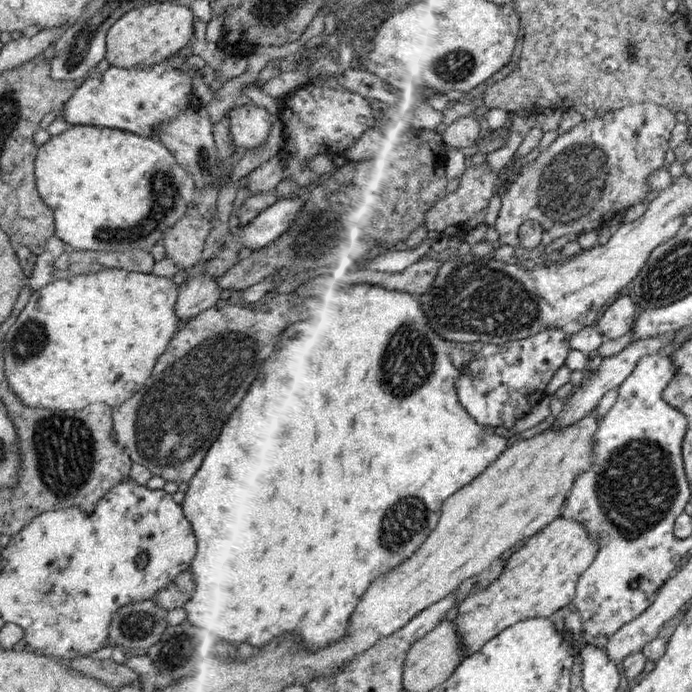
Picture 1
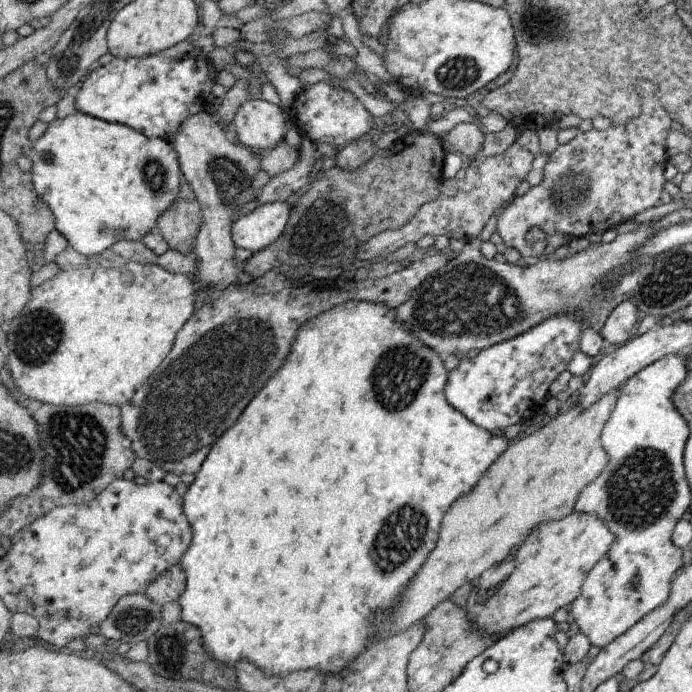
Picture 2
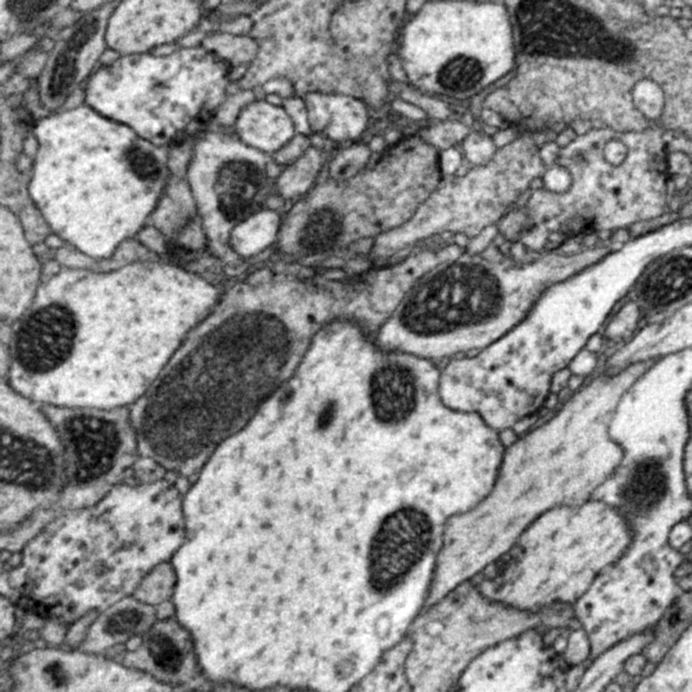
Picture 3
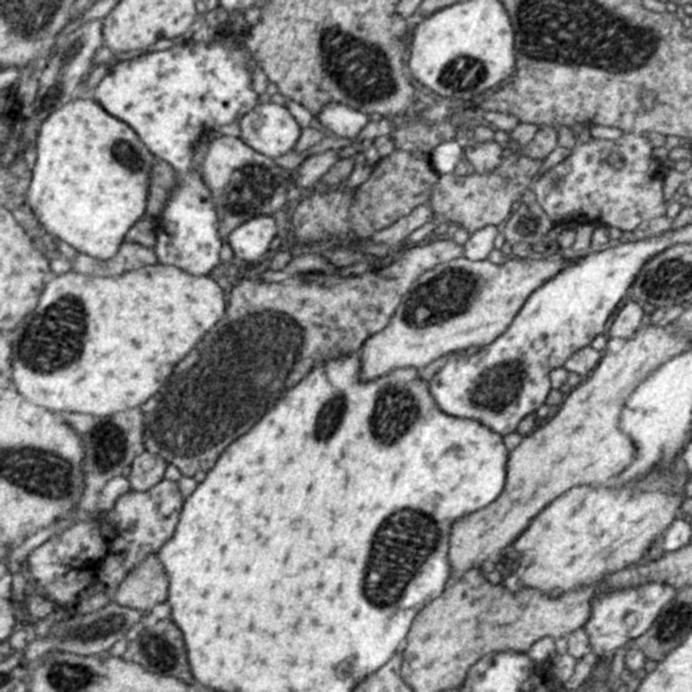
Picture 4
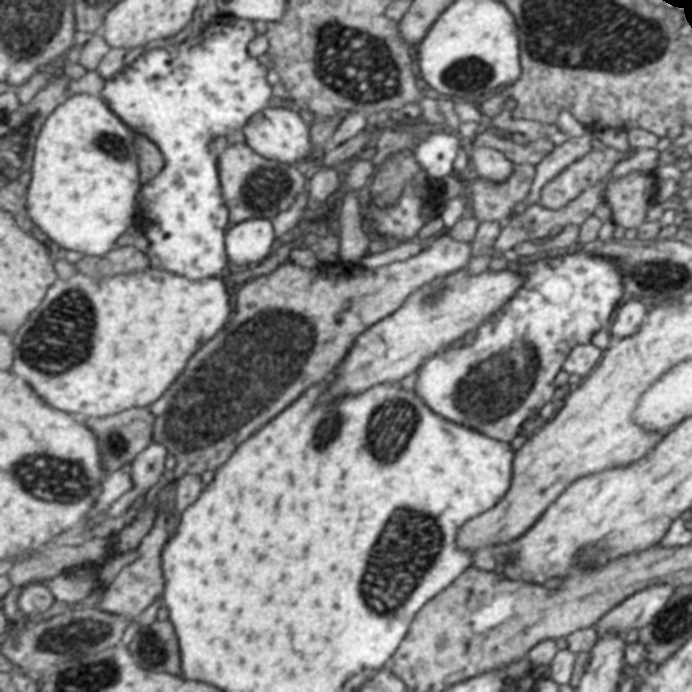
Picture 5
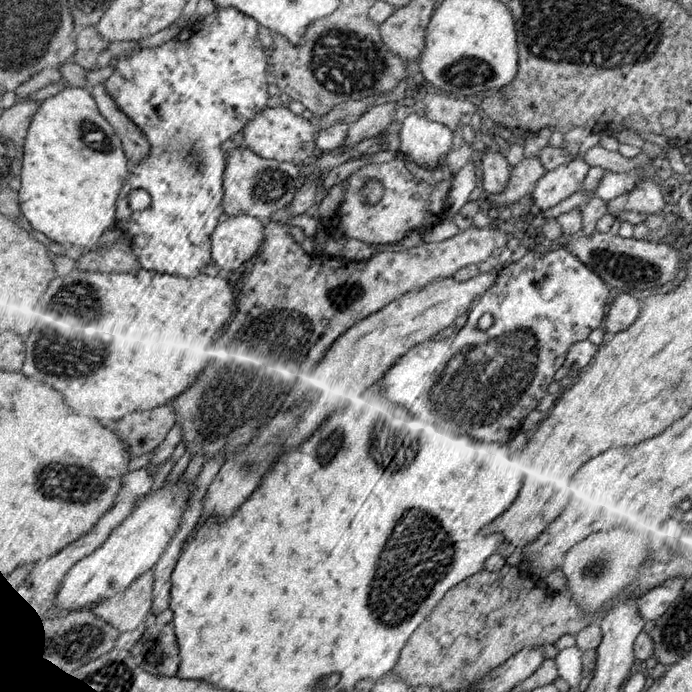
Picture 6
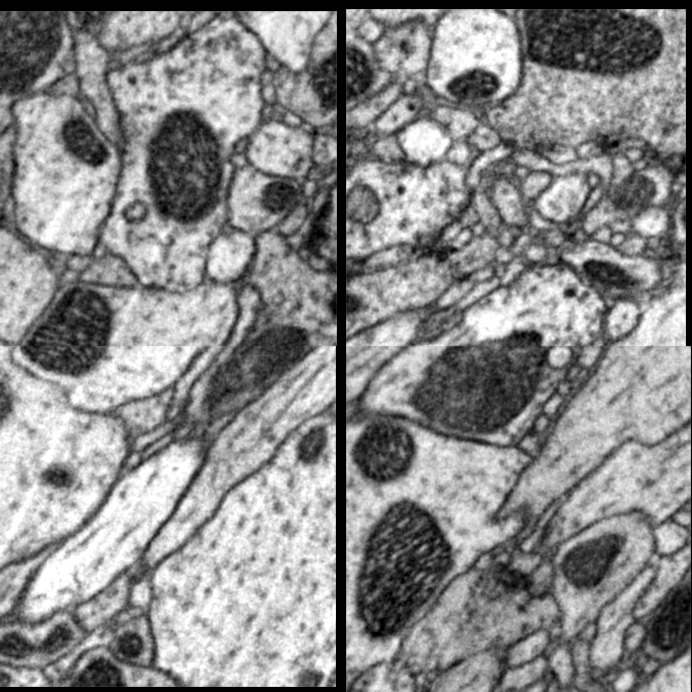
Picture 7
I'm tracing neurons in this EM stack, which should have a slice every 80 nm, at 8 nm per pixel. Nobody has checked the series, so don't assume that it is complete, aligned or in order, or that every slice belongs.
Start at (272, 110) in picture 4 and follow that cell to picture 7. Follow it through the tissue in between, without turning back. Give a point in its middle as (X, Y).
(286, 151)

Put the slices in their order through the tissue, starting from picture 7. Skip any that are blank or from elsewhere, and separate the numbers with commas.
7, 6, 5, 4, 3, 2, 1

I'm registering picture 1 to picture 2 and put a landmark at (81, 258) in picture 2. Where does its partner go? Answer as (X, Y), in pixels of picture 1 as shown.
(79, 263)

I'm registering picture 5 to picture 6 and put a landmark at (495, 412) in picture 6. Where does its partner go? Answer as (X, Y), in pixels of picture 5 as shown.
(502, 414)

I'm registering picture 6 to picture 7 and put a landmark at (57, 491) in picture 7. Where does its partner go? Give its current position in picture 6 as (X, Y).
(74, 499)

